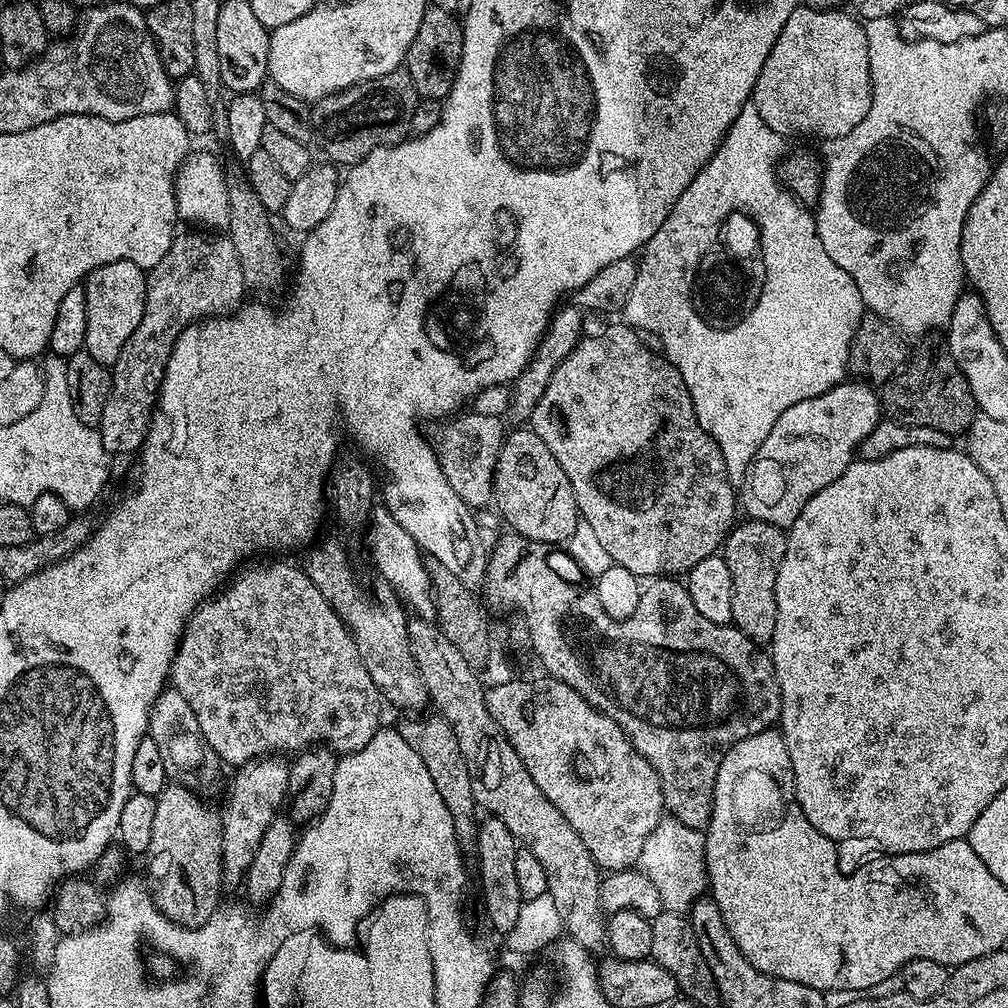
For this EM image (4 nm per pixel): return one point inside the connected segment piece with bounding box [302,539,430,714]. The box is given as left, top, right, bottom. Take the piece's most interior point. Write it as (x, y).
(379, 625)

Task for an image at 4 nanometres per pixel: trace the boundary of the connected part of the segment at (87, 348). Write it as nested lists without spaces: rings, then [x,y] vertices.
[[[129,260],[110,262],[95,268],[83,281],[82,287],[86,298],[86,342],[83,351],[88,352],[94,362],[114,365],[118,362],[118,354],[122,354],[122,346],[126,346],[138,322],[142,322],[148,289],[145,269]]]

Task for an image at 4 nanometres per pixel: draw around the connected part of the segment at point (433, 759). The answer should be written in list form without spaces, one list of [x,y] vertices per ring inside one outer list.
[[[431,715],[404,718],[408,720],[398,724],[398,731],[405,742],[410,745],[410,750],[414,750],[418,758],[422,758],[426,770],[430,770],[430,778],[434,782],[434,787],[438,790],[438,794],[442,794],[442,802],[446,802],[446,808],[450,810],[450,816],[454,818],[454,834],[458,838],[461,849],[468,850],[475,845],[478,831],[478,815],[476,816],[478,805],[470,782],[470,770],[466,766],[466,758],[462,758],[458,738],[454,738],[454,730],[444,721],[443,716]]]

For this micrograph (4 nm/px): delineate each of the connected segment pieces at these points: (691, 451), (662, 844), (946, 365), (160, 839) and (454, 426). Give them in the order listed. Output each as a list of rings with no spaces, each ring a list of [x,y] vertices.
[[[617,322],[597,336],[587,336],[576,341],[574,350],[560,363],[558,370],[554,370],[550,383],[546,386],[546,392],[533,408],[530,427],[538,434],[538,438],[542,438],[542,442],[546,442],[550,454],[558,458],[558,466],[566,470],[566,478],[570,478],[580,519],[590,526],[590,530],[594,530],[594,538],[598,538],[602,550],[606,550],[612,563],[626,566],[630,574],[641,578],[676,578],[681,574],[687,574],[694,566],[698,566],[698,562],[702,562],[702,558],[710,558],[721,551],[724,539],[738,520],[736,517],[738,492],[733,481],[728,478],[722,450],[718,442],[714,442],[714,438],[706,434],[706,430],[702,430],[694,414],[694,402],[690,398],[690,390],[686,390],[686,382],[682,382],[682,374],[678,374],[678,370],[668,361],[667,356],[661,354],[655,347],[652,349],[644,341],[647,339],[637,329],[629,328],[623,322]]]
[[[665,818],[654,826],[650,838],[642,846],[639,871],[654,882],[663,911],[691,913],[694,902],[705,895],[708,888],[708,863],[704,860],[705,833],[682,822]]]
[[[936,338],[921,339],[917,343],[920,345],[913,352],[911,349],[904,365],[888,380],[884,381],[878,395],[887,419],[897,420],[898,423],[905,424],[907,428],[926,426],[930,430],[942,430],[948,436],[956,438],[959,437],[959,432],[960,435],[967,433],[973,418],[978,415],[977,406],[962,370],[958,370],[954,358],[948,352],[947,343],[940,341],[939,344],[938,341],[932,339]]]
[[[172,782],[161,790],[159,796],[156,797],[156,805],[154,806],[154,831],[150,837],[150,846],[146,853],[148,859],[148,876],[146,875],[146,883],[148,891],[152,894],[152,900],[156,903],[156,908],[166,918],[170,918],[182,928],[202,928],[213,916],[216,915],[220,904],[220,892],[222,893],[222,885],[224,883],[224,875],[222,874],[222,826],[224,821],[221,813],[216,812],[210,805],[200,802],[199,796],[193,789],[184,787],[183,783]]]
[[[464,410],[451,417],[440,432],[438,455],[442,472],[446,474],[454,494],[458,494],[458,498],[462,498],[462,502],[473,510],[487,509],[493,503],[494,470],[506,435],[504,423],[499,416]]]

